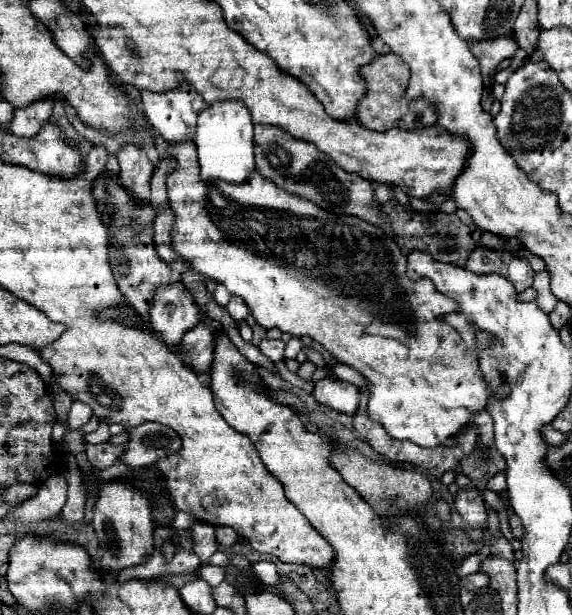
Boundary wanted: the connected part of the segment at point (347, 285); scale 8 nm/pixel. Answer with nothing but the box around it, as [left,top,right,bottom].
[165,141,493,447]

